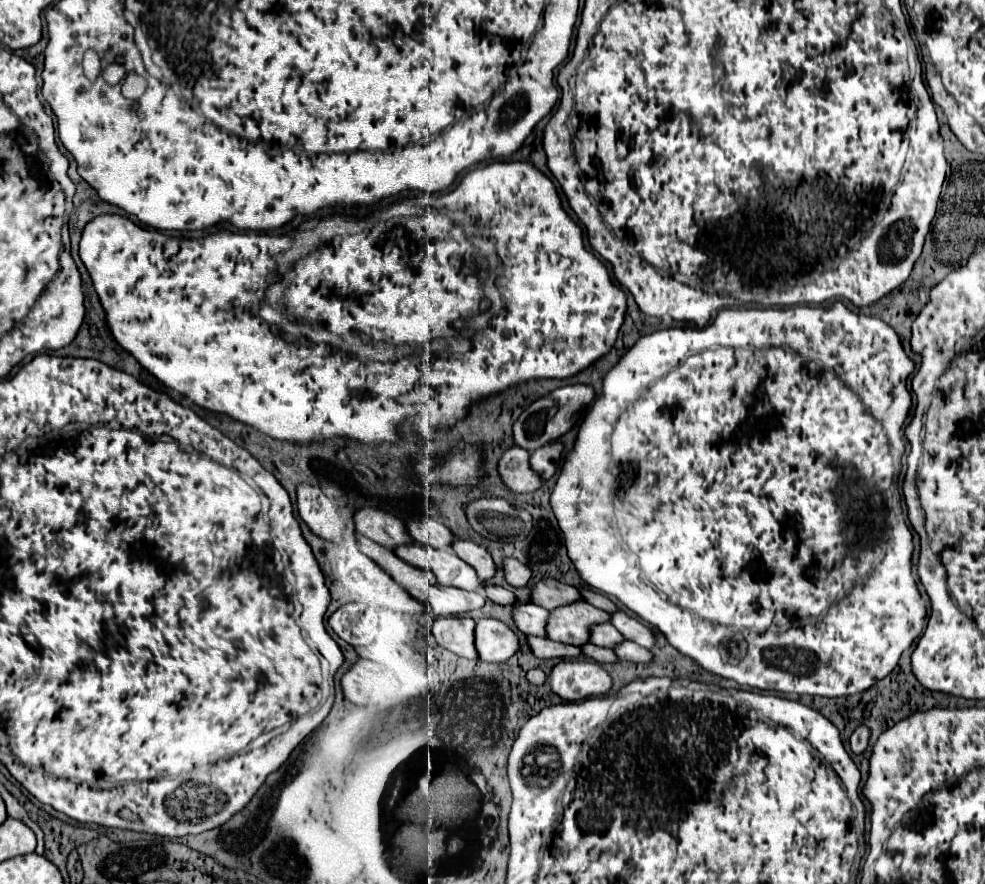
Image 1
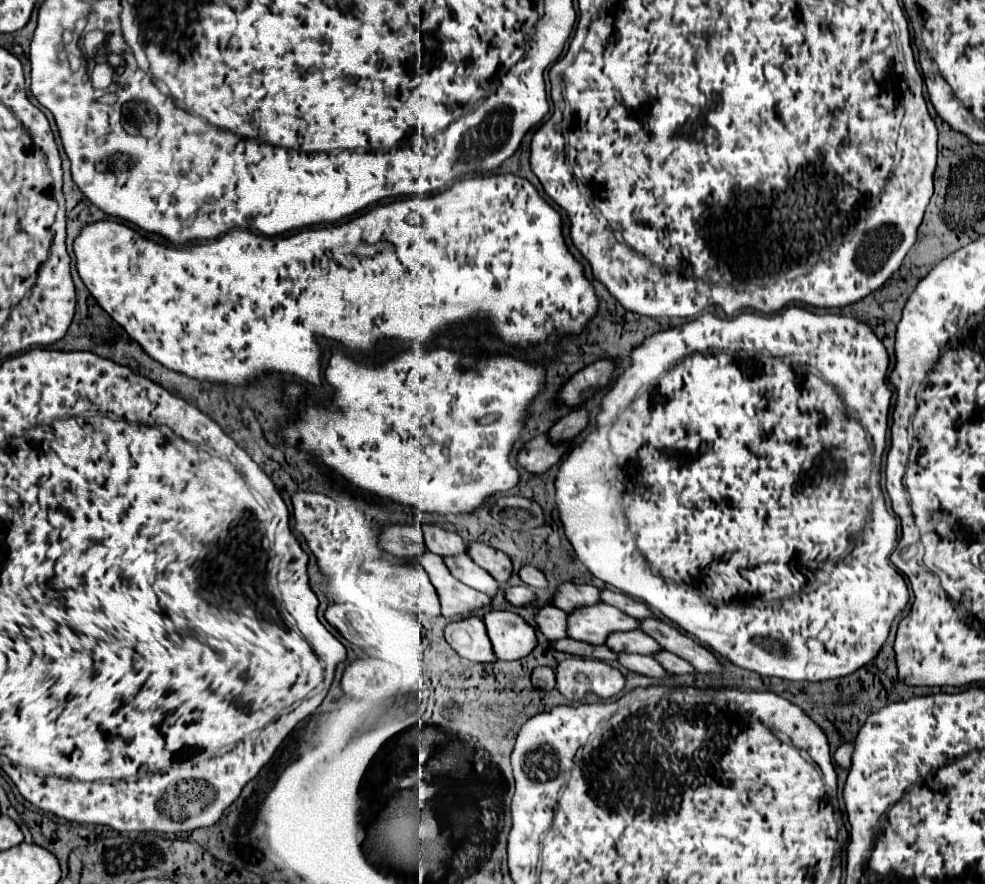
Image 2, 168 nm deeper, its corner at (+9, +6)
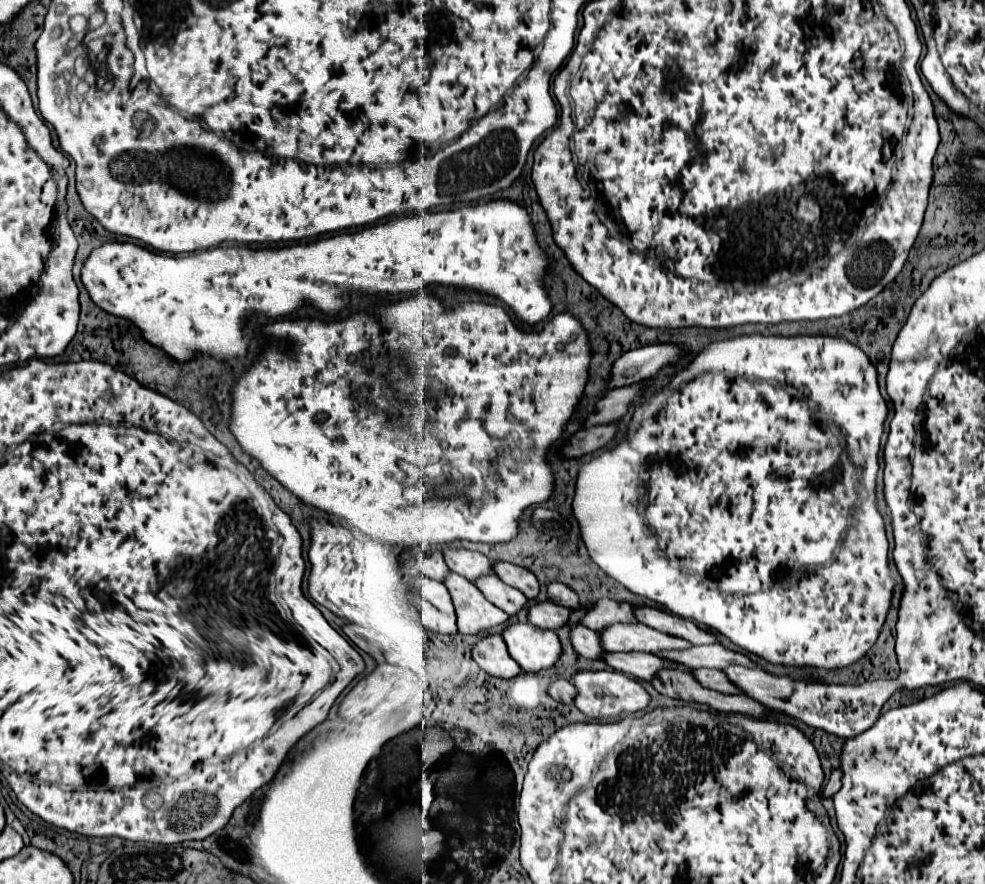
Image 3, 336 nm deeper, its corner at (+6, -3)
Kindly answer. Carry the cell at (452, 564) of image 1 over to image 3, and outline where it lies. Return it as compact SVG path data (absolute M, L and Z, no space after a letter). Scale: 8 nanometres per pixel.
M494 573L490 575L482 575L482 577L478 577L476 581L472 581L478 589L482 589L482 595L490 601L490 603L494 603L496 607L500 607L502 611L506 611L508 615L516 615L524 605L526 605L526 597L518 591L518 589L514 589L514 587L510 587L510 585L506 585L506 583L502 583Z

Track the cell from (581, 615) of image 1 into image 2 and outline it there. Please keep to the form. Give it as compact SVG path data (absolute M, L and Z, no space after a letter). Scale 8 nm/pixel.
M603 602L595 606L577 608L575 612L569 614L567 622L569 636L589 644L605 644L609 634L629 630L639 630L639 620Z

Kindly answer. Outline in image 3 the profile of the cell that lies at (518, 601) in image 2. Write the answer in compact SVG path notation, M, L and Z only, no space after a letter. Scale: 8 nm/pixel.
M552 601L534 603L528 609L528 621L532 625L540 627L540 629L556 629L556 627L562 627L562 625L566 625L568 615L570 615L570 609L566 609L562 605L556 605Z

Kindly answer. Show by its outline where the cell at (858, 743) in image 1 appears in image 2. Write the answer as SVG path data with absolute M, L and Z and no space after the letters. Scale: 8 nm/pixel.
M841 744L835 752L835 764L839 768L849 768L851 766L851 754L853 754L853 744Z

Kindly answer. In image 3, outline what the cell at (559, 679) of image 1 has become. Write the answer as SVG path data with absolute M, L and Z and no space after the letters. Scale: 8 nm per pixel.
M578 671L572 675L572 685L576 687L576 697L574 705L580 709L584 715L592 719L608 719L608 717L622 717L622 715L632 715L636 711L644 711L646 705L650 703L650 695L646 689L632 677L622 675L618 671Z

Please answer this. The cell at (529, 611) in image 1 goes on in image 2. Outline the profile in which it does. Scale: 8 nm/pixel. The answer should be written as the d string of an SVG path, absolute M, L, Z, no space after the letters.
M543 606L543 608L539 608L535 620L539 624L539 630L549 640L567 638L567 612L559 610L555 606Z

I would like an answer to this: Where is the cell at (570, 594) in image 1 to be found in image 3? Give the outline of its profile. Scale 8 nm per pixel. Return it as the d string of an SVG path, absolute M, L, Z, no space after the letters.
M598 599L580 619L584 627L594 631L606 629L612 623L628 623L628 621L636 621L632 615L632 605L614 599Z

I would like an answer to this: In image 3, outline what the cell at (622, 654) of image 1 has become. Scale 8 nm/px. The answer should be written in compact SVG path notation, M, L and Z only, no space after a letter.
M692 669L690 673L702 687L714 689L718 693L738 693L738 689L734 689L734 685L730 685L730 681L726 681L726 675L718 669Z

